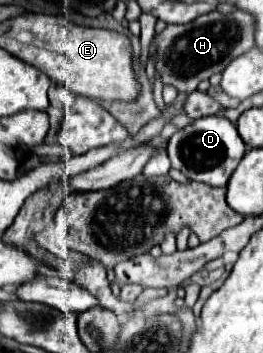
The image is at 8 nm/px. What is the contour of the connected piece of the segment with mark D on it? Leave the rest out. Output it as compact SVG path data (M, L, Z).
M223 116L197 118L169 138L169 158L173 168L181 170L189 180L203 182L209 186L227 186L243 154L245 154L245 144L235 124L231 124Z

